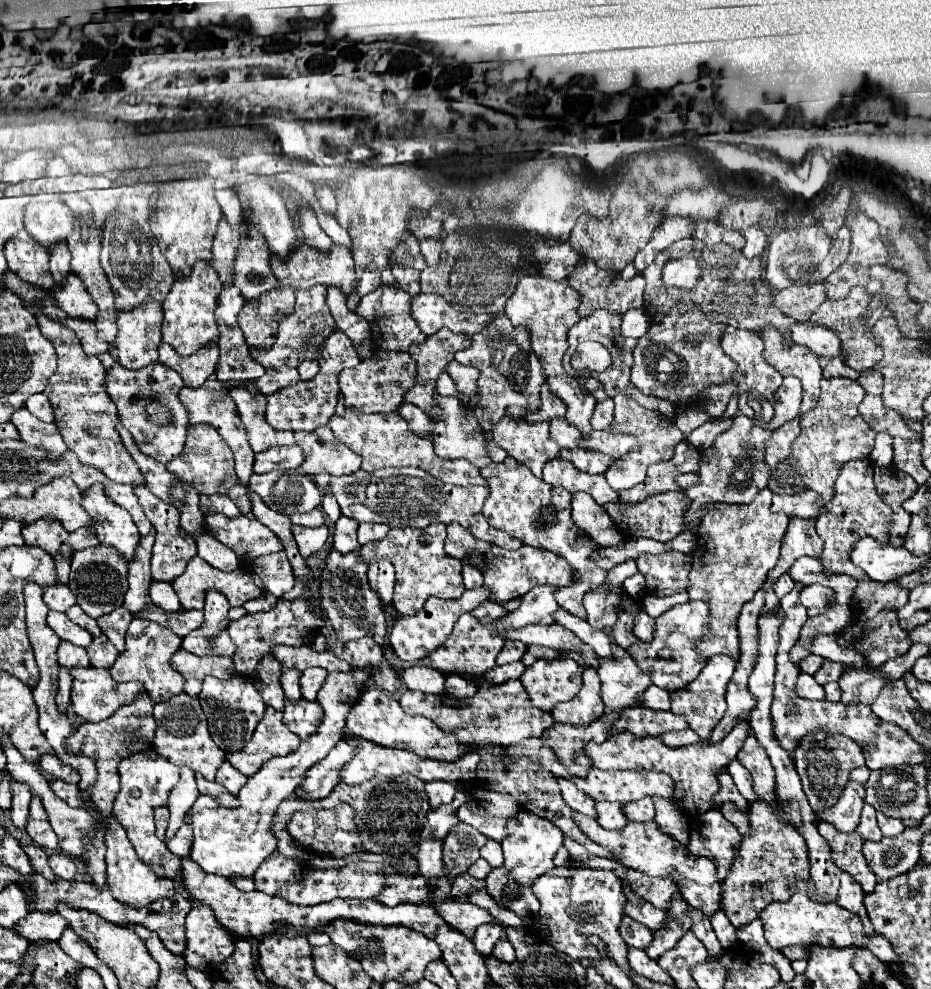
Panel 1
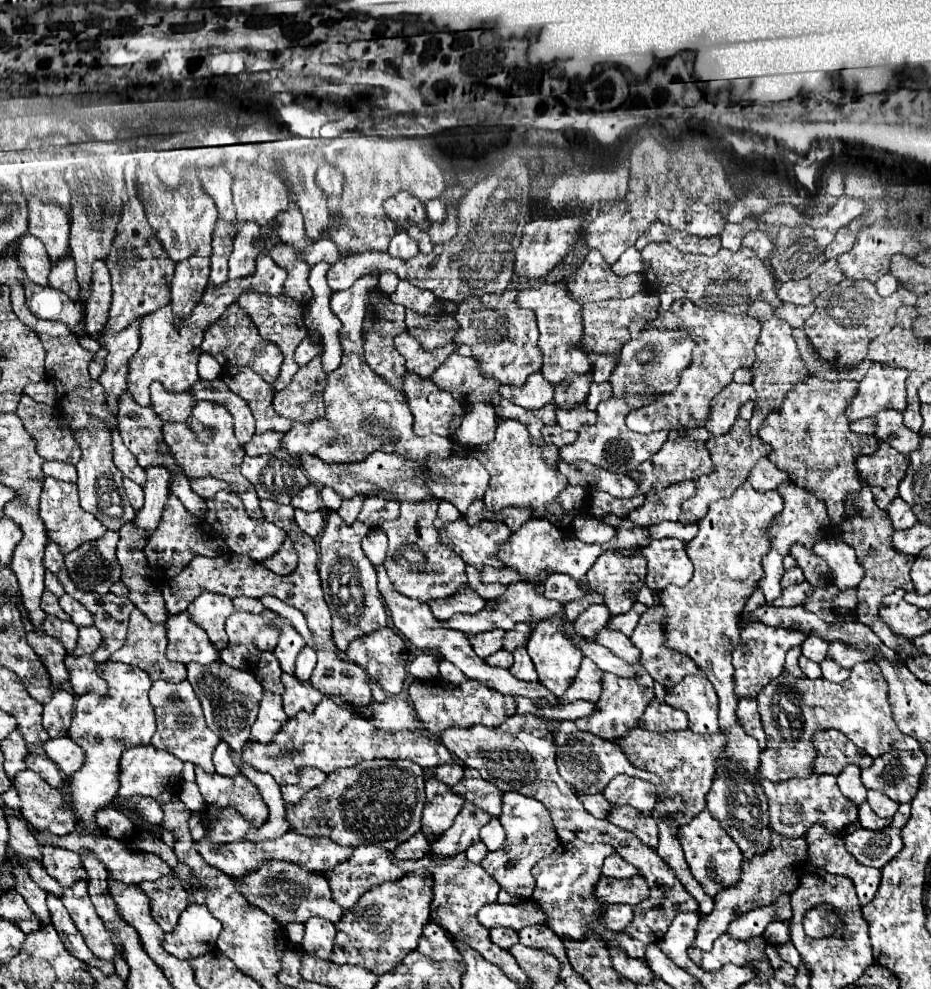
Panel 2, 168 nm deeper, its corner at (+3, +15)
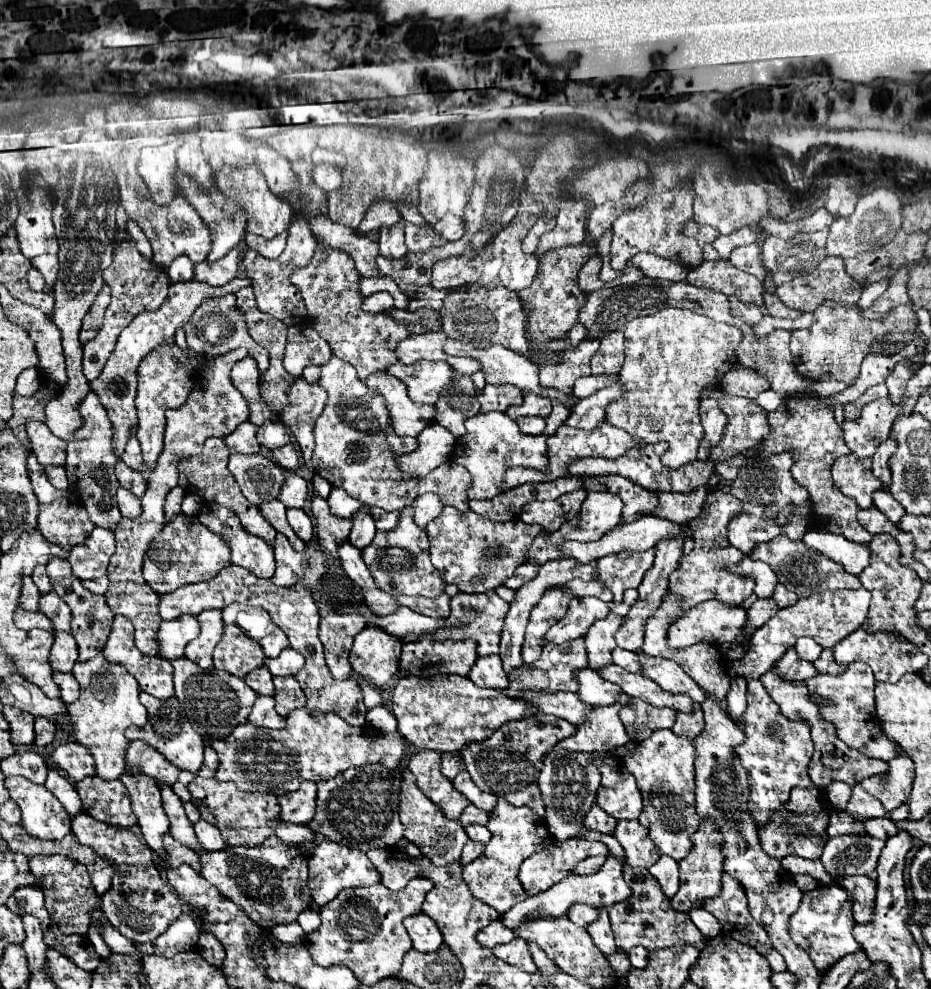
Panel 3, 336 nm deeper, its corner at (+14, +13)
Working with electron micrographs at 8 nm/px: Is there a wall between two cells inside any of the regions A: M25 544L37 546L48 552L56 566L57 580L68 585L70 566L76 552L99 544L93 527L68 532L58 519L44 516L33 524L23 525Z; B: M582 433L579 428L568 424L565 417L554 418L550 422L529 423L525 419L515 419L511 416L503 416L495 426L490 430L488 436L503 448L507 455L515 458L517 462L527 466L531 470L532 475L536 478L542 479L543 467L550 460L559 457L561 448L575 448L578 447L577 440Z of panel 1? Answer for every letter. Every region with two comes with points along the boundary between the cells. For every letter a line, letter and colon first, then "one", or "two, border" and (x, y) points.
A: one
B: two, border (550, 422), (550, 435), (560, 448)

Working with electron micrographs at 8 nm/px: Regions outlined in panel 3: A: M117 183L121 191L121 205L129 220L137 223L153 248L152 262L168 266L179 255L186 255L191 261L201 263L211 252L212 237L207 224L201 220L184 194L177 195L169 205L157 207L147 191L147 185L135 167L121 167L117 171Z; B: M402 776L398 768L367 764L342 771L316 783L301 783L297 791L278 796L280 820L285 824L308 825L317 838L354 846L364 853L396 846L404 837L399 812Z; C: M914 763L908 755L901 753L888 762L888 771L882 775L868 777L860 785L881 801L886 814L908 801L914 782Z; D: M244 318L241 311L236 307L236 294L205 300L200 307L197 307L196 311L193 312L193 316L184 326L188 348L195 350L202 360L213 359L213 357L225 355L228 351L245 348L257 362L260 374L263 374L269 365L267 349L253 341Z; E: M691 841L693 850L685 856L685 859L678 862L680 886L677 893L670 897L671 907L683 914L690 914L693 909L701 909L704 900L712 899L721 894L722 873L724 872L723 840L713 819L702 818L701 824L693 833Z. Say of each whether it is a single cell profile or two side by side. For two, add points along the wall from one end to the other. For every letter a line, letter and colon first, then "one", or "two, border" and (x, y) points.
A: one
B: two, border (317, 784), (315, 813), (308, 824)
C: one
D: one
E: one

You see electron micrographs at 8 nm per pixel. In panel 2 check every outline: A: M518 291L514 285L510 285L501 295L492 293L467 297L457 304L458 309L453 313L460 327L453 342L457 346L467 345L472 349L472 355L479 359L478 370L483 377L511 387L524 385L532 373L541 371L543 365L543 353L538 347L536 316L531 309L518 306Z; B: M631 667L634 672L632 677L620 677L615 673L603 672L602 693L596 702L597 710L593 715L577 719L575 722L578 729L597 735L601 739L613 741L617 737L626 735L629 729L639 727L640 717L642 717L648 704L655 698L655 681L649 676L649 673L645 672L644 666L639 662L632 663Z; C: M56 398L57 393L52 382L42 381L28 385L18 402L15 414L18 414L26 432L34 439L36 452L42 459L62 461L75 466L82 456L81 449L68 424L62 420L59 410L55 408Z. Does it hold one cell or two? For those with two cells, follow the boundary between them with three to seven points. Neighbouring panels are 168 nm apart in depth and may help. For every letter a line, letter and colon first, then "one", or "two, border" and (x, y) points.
A: one
B: one
C: two, border (24, 394), (38, 402), (54, 407)

